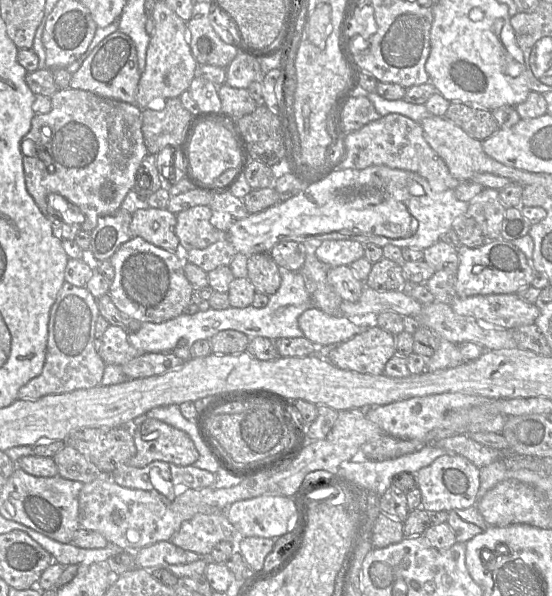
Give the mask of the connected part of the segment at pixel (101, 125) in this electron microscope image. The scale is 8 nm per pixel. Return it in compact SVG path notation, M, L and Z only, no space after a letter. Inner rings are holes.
M71 87L57 90L50 98L51 110L45 114L35 114L30 130L21 139L26 189L41 213L51 222L59 218L63 223L81 225L84 231L91 233L100 216L121 208L125 196L134 187L137 170L148 154L142 132L142 109L136 104ZM50 193L60 194L66 202L54 203L52 211L47 203Z

